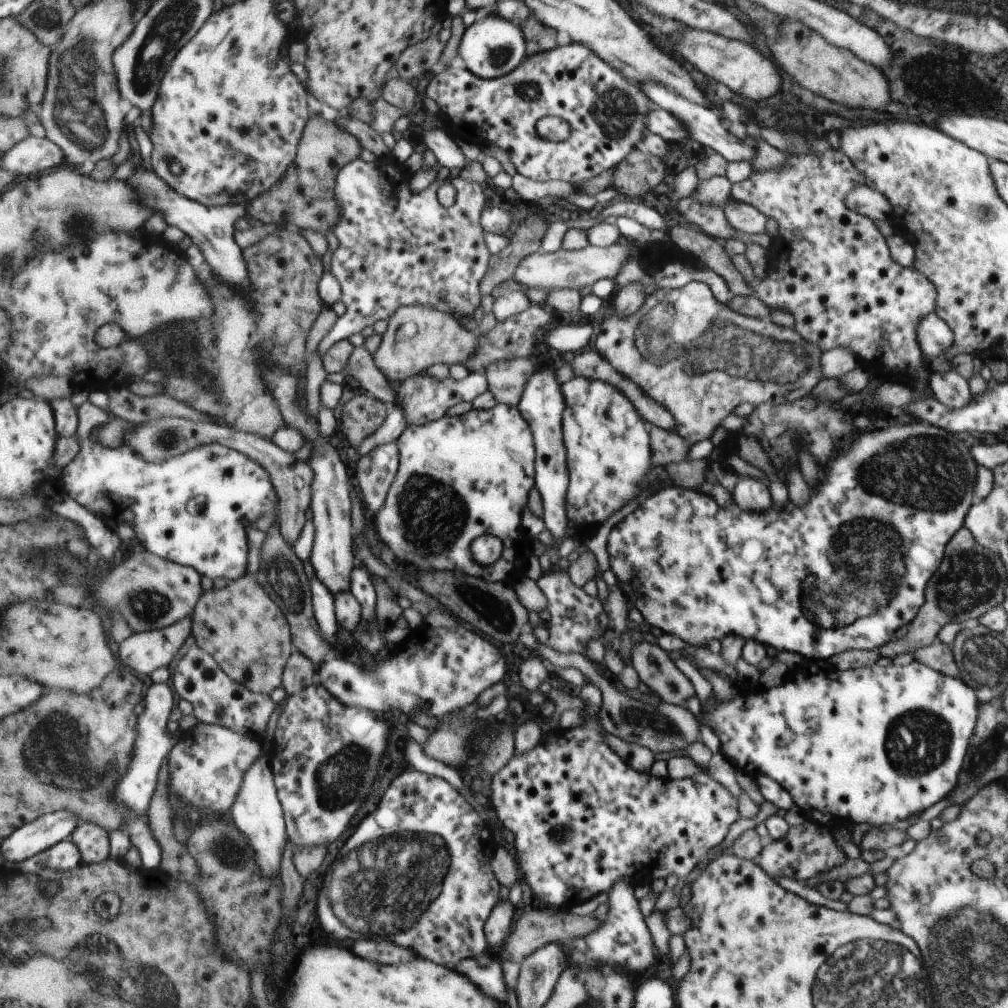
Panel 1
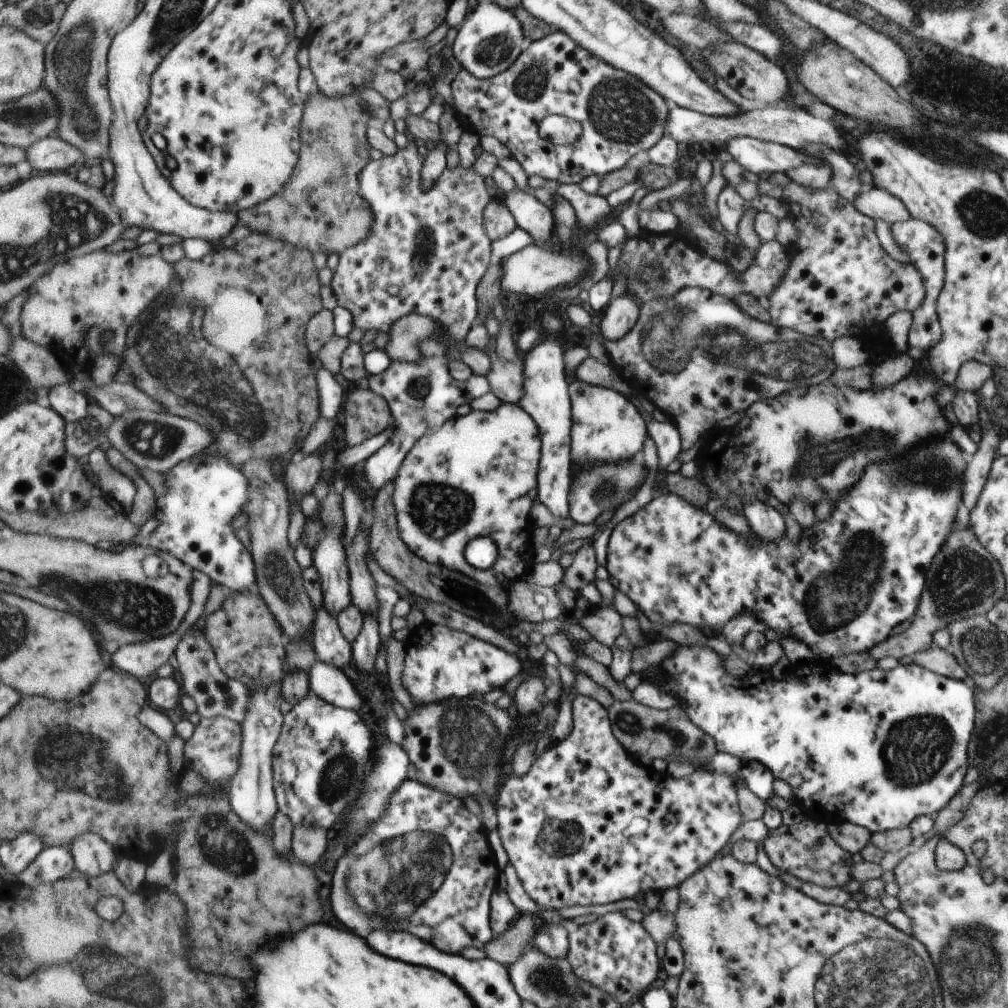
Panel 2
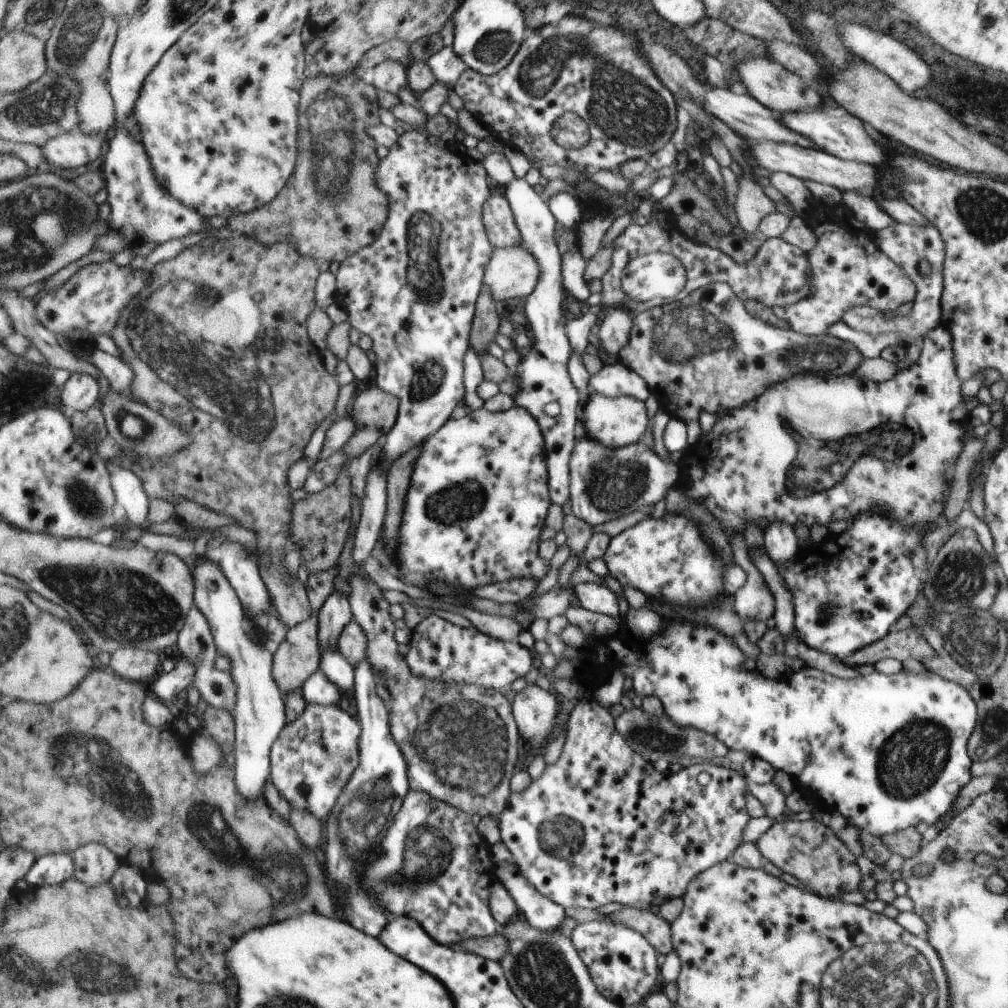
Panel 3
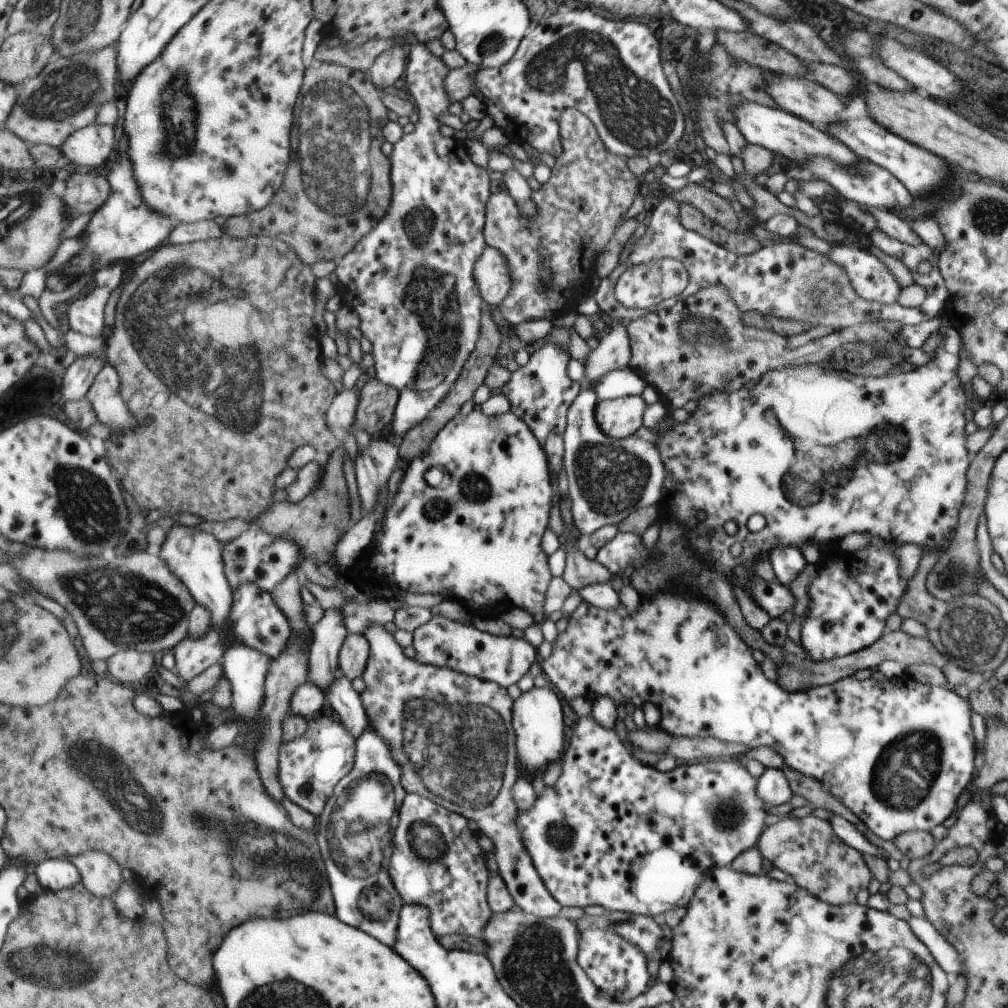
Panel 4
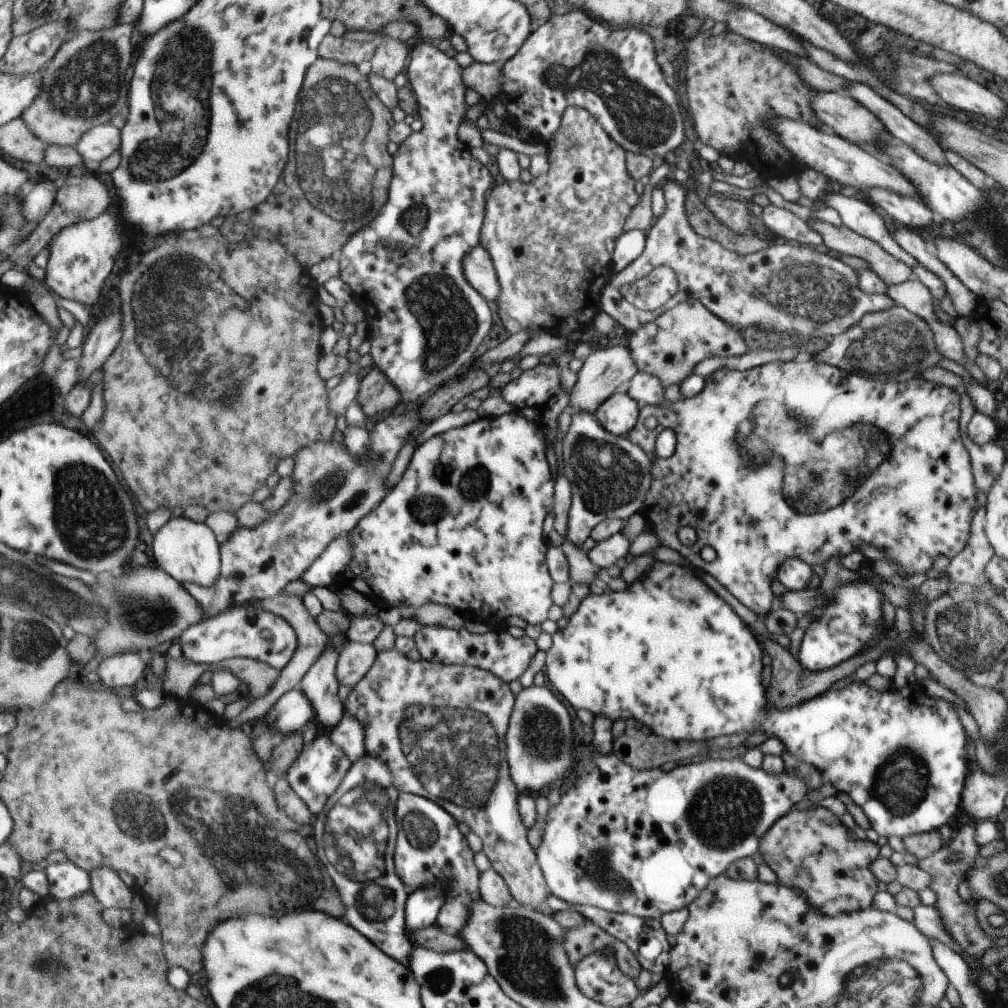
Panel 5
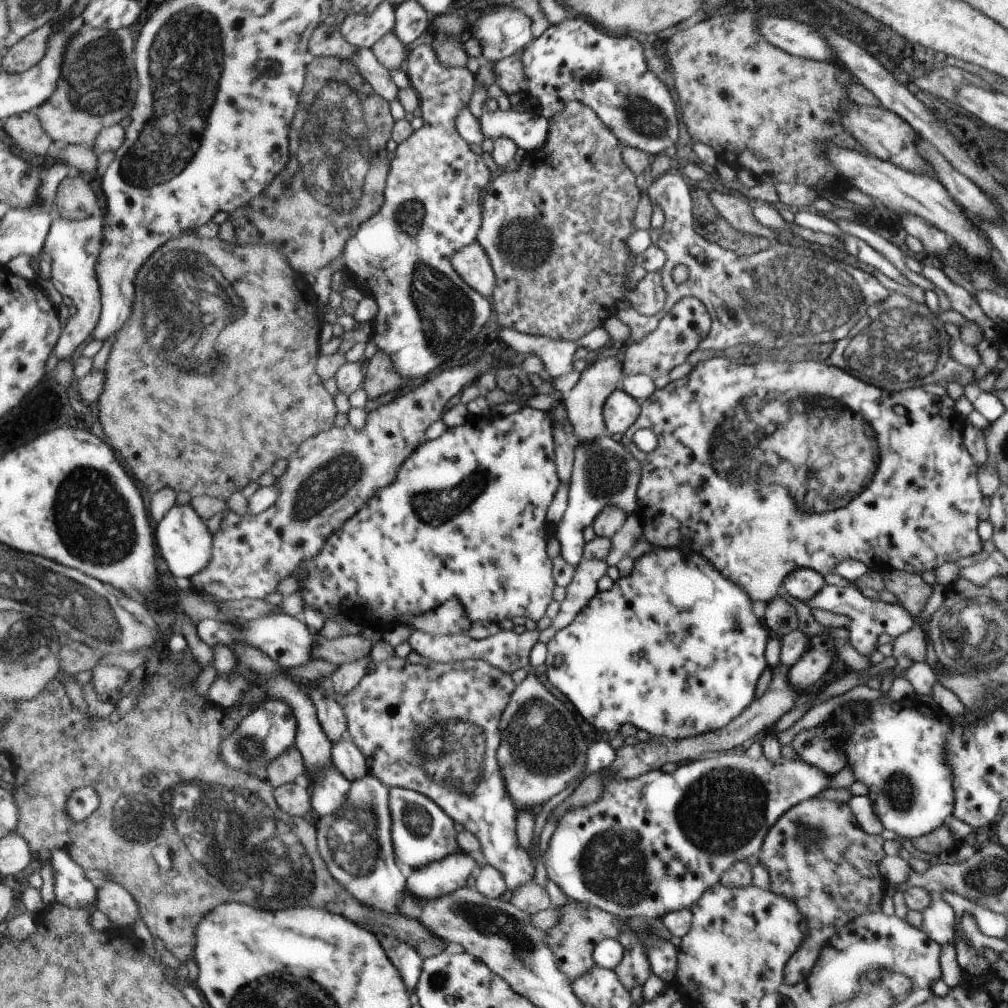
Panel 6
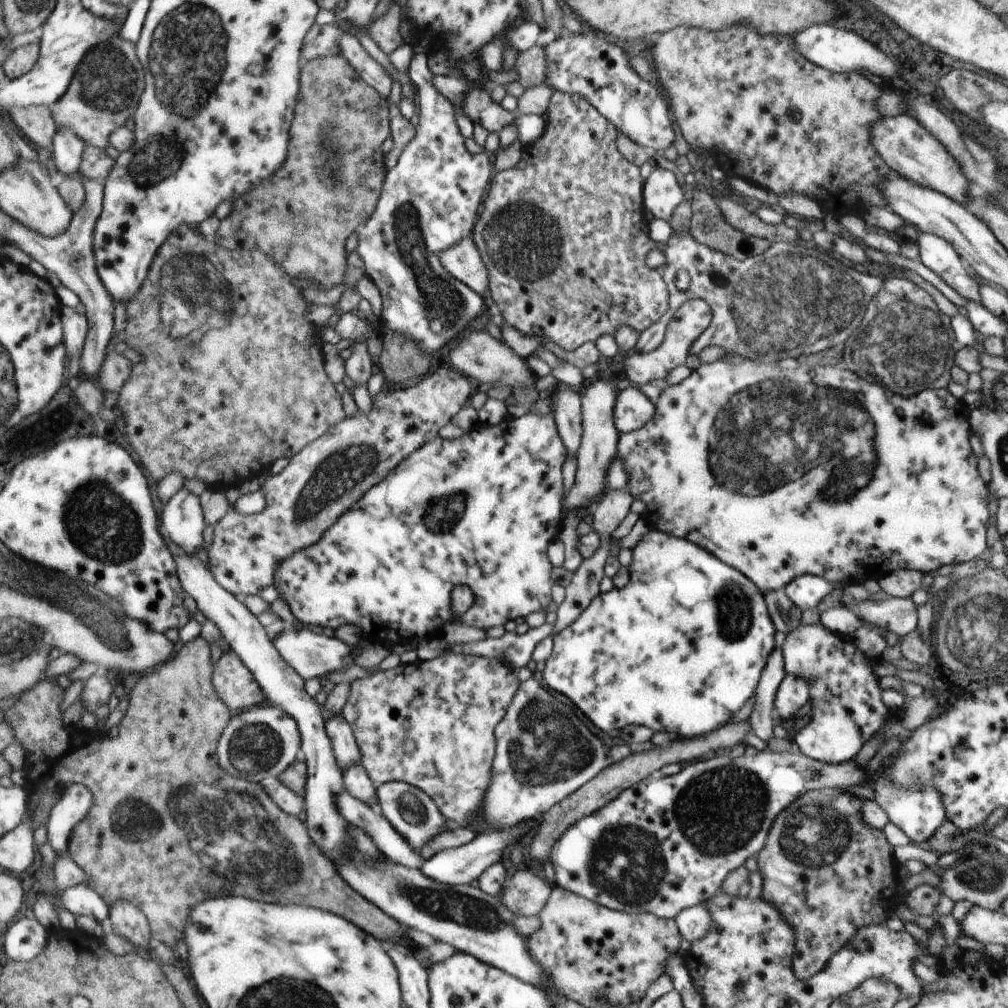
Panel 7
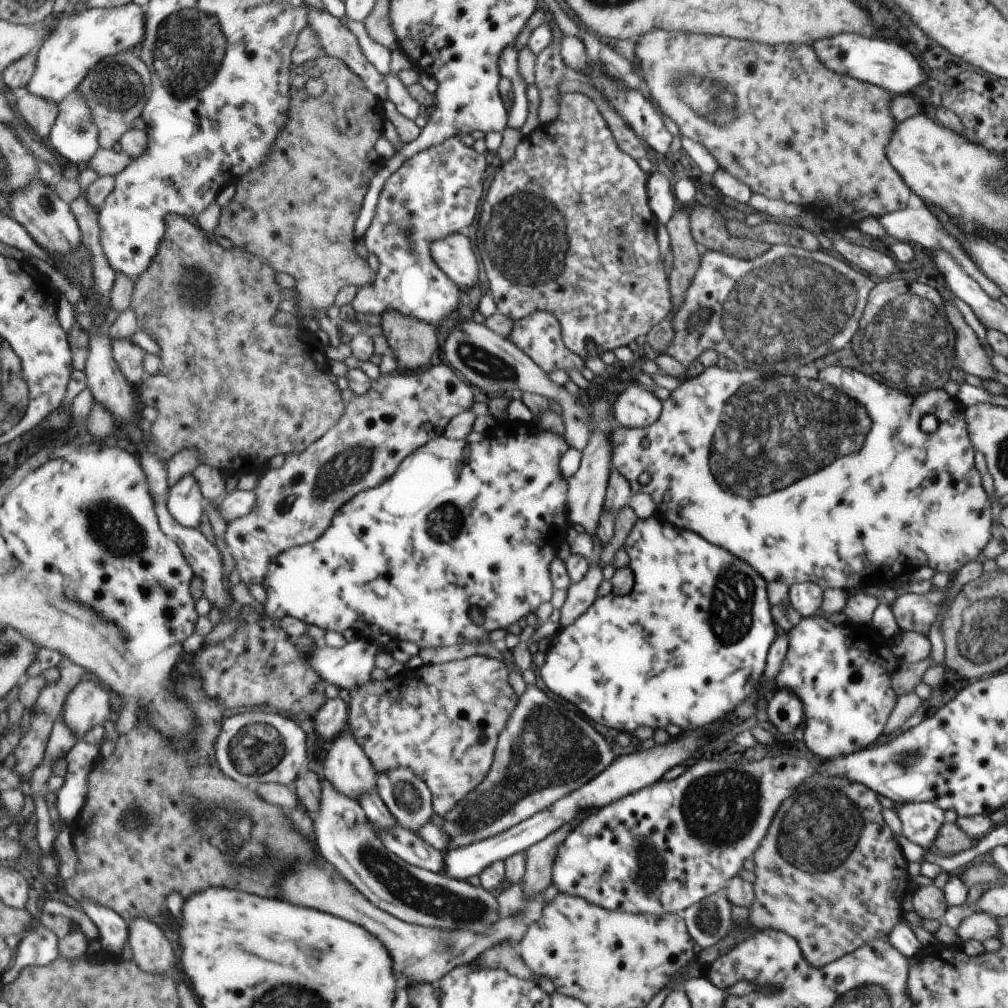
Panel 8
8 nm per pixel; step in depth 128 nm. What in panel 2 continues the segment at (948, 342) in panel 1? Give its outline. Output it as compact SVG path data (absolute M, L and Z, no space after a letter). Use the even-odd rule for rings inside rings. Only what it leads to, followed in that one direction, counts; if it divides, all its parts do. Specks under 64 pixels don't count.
M909 219L905 222L894 223L891 226L893 241L908 255L908 264L914 265L924 278L926 288L926 300L919 308L914 309L911 313L913 323L908 331L908 342L912 348L920 348L928 352L934 348L942 338L942 329L936 312L937 298L945 283L945 244L942 235L934 226L928 226L922 220Z

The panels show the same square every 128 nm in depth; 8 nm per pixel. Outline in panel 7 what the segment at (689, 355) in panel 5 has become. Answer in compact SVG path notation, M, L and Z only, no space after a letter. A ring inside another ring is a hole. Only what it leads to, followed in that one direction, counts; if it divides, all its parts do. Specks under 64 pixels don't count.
M702 299L687 300L674 313L673 319L669 322L667 333L662 344L652 352L644 353L636 350L631 356L625 357L623 368L625 370L626 384L645 385L652 383L658 378L665 379L668 373L676 367L686 364L686 357L695 340L710 328L711 321L714 320L714 311L710 304Z

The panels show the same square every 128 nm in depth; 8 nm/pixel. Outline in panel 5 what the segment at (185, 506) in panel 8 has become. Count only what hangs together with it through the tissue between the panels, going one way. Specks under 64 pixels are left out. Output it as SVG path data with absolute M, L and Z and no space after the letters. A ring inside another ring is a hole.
M186 513L181 517L172 517L172 520L154 535L154 556L164 570L184 584L195 582L205 587L211 587L223 576L222 543L219 541L218 535L208 526L207 522L198 522L188 517Z

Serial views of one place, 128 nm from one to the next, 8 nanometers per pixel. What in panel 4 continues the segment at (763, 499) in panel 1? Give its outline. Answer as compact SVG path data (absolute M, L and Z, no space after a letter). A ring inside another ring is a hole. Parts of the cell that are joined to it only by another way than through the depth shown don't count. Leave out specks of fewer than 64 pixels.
M778 545L768 555L778 582L789 586L807 565L799 548Z

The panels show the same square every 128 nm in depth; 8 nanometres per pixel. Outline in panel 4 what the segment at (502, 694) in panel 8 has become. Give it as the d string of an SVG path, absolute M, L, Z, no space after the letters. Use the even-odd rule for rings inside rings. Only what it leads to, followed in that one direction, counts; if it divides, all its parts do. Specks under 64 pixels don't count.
M372 625L364 634L370 640L371 654L362 676L366 687L359 695L369 724L388 744L392 758L400 765L401 787L407 793L433 799L440 806L447 807L448 811L460 813L468 820L477 822L478 833L486 835L494 844L498 873L507 883L515 904L528 914L542 918L556 916L560 912L560 904L547 889L543 878L540 878L517 823L519 810L513 786L520 772L516 768L515 734L511 725L514 702L506 691L507 687L457 672L456 669L421 663L416 658L409 659L394 635L386 632L383 626Z

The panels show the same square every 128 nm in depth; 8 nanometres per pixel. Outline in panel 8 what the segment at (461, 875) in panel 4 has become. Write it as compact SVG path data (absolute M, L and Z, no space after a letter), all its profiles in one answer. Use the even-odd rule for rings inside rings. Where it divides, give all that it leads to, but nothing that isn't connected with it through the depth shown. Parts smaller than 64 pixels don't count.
M399 766L390 772L378 774L375 788L400 826L415 832L431 821L432 814L435 812L431 789L411 768Z

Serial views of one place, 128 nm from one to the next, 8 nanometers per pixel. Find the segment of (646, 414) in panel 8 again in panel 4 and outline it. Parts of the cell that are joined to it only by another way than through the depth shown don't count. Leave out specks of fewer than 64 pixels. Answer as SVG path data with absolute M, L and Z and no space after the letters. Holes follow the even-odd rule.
M640 395L603 400L595 406L595 421L613 439L634 435L642 426L644 399Z

